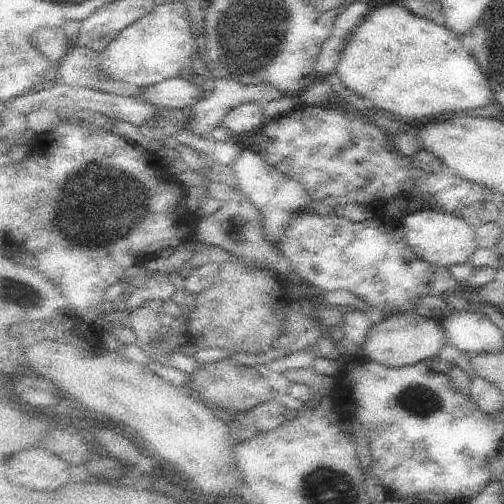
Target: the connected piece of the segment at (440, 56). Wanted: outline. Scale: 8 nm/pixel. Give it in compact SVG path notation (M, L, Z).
M400 1L386 4L371 13L346 40L337 73L354 94L372 101L374 110L388 110L412 121L419 118L446 119L450 115L470 112L497 102L486 74L472 56L467 43L448 26L438 25L432 20L412 14Z

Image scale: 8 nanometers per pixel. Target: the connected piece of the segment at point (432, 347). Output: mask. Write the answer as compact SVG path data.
M412 310L397 312L375 323L367 332L362 345L363 356L392 368L424 363L438 356L444 344L448 344L446 335L437 320L421 316Z

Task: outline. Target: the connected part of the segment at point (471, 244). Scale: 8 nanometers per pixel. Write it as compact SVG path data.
M423 207L405 215L400 226L408 244L418 253L418 256L425 261L430 261L434 266L442 265L449 268L452 265L465 263L479 247L476 241L478 227L458 215L436 207Z

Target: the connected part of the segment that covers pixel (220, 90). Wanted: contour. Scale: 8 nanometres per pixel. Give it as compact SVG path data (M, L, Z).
M214 79L207 97L193 106L189 122L179 127L200 138L210 137L210 132L216 126L221 126L226 114L235 106L242 103L256 103L259 100L275 101L282 95L286 94L268 83L244 86L235 80Z

